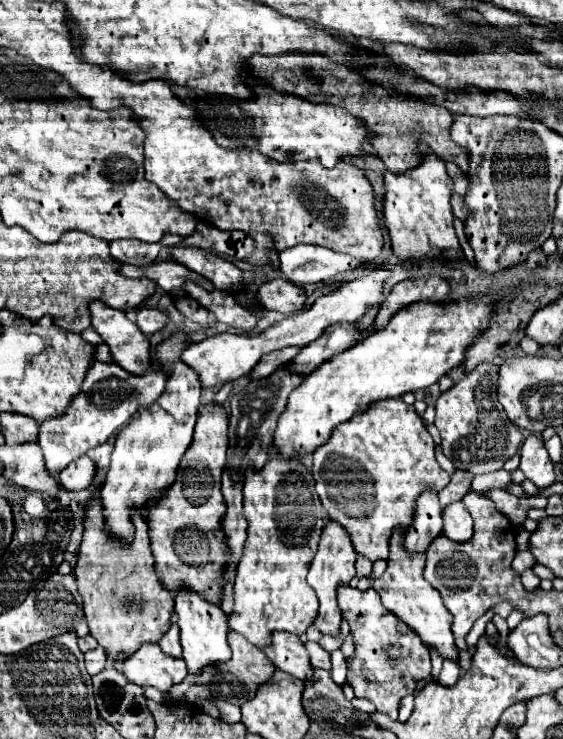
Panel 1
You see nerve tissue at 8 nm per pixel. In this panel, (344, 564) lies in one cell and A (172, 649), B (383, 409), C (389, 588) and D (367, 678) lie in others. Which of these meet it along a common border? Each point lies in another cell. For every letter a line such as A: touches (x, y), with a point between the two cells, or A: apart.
A: apart
B: touches (348, 533)
C: apart
D: touches (337, 598)

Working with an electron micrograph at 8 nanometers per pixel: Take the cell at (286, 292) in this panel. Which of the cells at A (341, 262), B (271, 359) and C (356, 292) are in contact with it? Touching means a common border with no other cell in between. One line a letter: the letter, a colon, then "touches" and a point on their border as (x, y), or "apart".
A: touches (292, 281)
B: apart
C: touches (292, 312)

